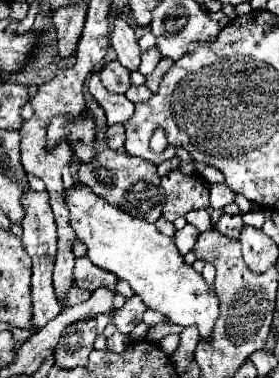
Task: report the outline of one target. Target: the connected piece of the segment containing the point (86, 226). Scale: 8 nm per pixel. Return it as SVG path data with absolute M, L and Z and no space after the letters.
M80 183L66 191L66 205L70 209L72 229L88 247L88 257L94 265L128 281L148 309L166 315L176 325L198 327L200 339L210 341L216 317L220 315L220 301L214 287L184 261L172 237L162 235L156 225L130 217L120 207L106 203L90 187Z

